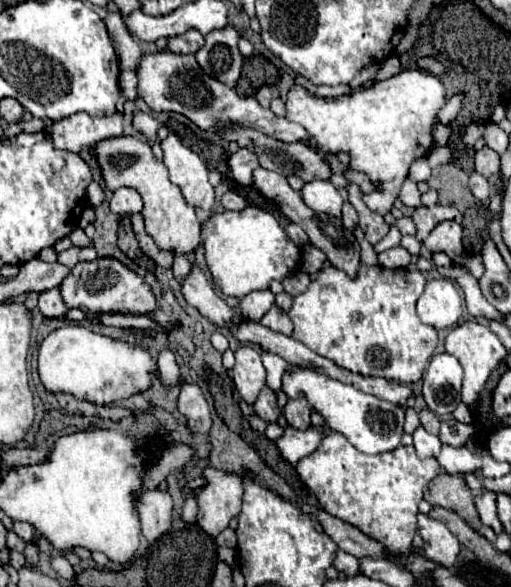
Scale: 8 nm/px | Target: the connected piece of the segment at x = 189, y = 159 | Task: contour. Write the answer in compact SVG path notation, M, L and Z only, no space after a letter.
M169 133L161 147L169 177L181 189L185 201L195 209L209 211L215 203L215 191L207 179L209 171L205 163L191 149L187 149L175 133Z

